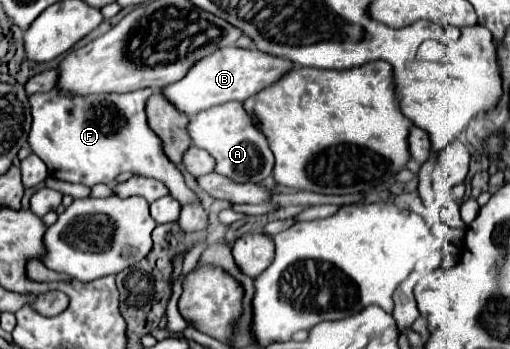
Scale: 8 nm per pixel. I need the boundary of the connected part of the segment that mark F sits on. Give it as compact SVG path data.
M63 89L35 93L29 97L33 117L29 145L55 179L93 187L97 183L109 185L121 173L133 173L163 181L181 205L185 201L195 201L193 191L185 185L181 169L167 159L161 139L147 123L145 103L151 93L153 89L83 97L65 93Z

